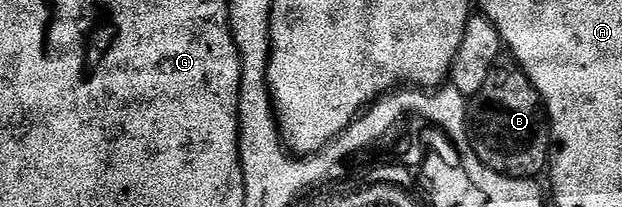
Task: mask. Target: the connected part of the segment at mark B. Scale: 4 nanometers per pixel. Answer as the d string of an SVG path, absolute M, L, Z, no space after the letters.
M515 63L504 64L497 64L492 70L490 79L486 79L482 91L478 91L478 95L471 98L466 132L477 155L484 158L486 167L507 177L536 179L539 178L539 173L543 169L545 172L550 165L550 150L553 144L548 114L544 108L544 101L540 98L540 92L533 87L520 66Z

